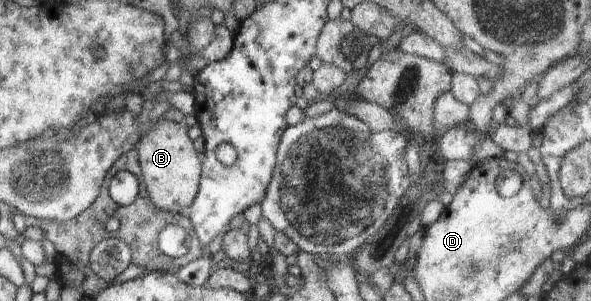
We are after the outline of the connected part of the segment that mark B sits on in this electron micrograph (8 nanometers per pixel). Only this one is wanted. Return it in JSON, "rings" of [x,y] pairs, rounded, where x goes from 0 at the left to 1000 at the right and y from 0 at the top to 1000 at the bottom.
{"rings":[[[274,399],[252,415],[240,445],[234,535],[244,588],[244,615],[257,674],[272,698],[288,708],[313,704],[328,668],[337,631],[340,538],[335,532],[327,465],[318,452],[310,409]]]}

